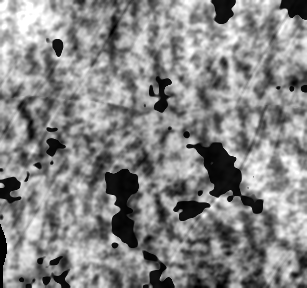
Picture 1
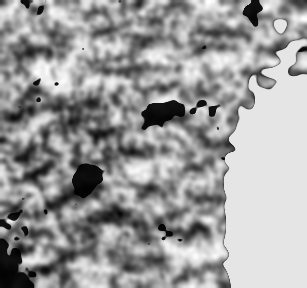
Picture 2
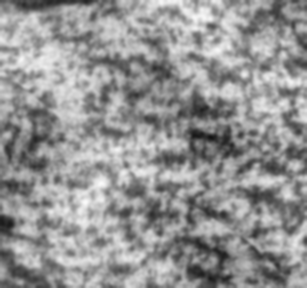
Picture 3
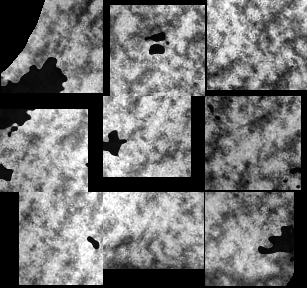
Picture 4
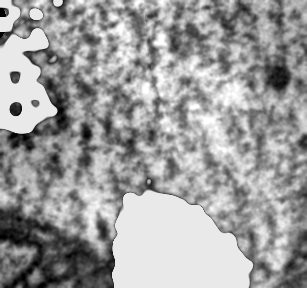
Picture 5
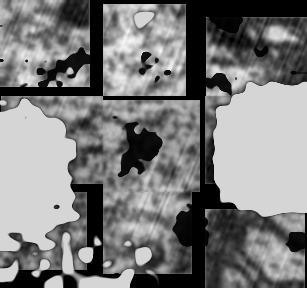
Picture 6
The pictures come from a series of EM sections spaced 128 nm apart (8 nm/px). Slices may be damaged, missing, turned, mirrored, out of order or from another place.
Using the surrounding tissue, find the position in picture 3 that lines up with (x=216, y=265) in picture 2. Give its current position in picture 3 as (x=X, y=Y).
(x=80, y=258)

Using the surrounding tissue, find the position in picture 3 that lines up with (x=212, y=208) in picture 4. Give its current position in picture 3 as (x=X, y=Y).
(x=122, y=236)

